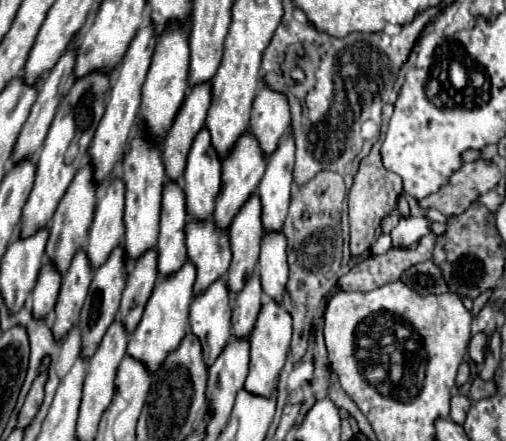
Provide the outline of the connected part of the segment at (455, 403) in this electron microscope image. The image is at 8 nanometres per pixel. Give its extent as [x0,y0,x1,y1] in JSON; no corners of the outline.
[449,394,471,424]

